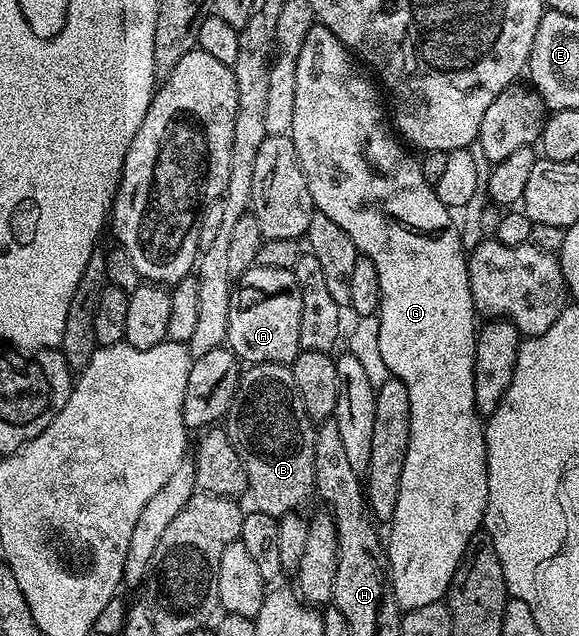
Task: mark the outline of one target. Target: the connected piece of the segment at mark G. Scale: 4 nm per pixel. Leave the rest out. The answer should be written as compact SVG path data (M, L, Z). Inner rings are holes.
M317 22L313 24L310 34L306 36L302 50L294 59L296 62L294 126L290 135L294 142L294 150L298 150L298 162L306 174L306 182L310 186L310 198L314 202L317 213L330 218L330 222L335 222L337 226L342 226L342 230L346 230L346 234L350 234L350 242L354 242L357 253L374 262L374 270L378 270L378 286L380 287L378 346L382 349L382 359L386 361L389 373L395 379L402 381L410 394L410 442L406 450L406 466L402 466L398 506L394 506L394 514L390 521L392 533L386 536L386 564L390 569L392 592L401 609L430 606L430 602L441 602L447 597L450 582L458 570L458 562L462 558L470 538L474 538L474 534L481 531L484 511L488 505L488 451L484 441L484 424L480 413L476 411L474 402L474 350L476 349L476 333L478 331L478 313L474 306L474 298L470 294L468 256L463 248L461 229L456 220L452 221L453 213L435 194L430 194L430 186L420 169L420 160L417 157L412 157L413 153L398 139L397 133L390 123L386 104L384 112L384 104L380 101L379 94L376 93L377 85L375 83L372 85L366 77L360 76L361 65L354 59L353 53L349 52L348 47L325 24Z

